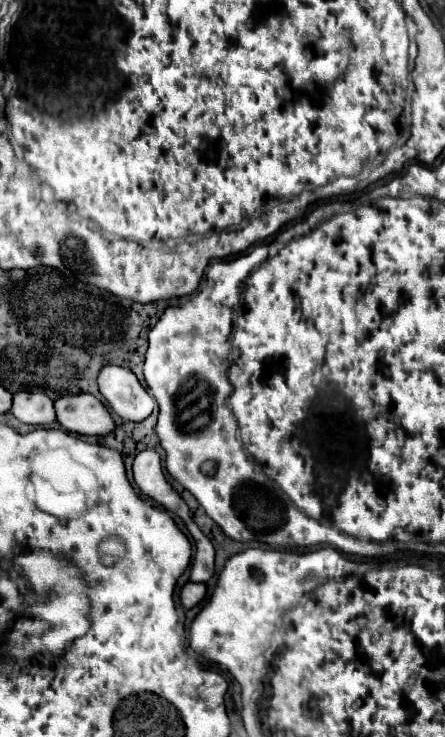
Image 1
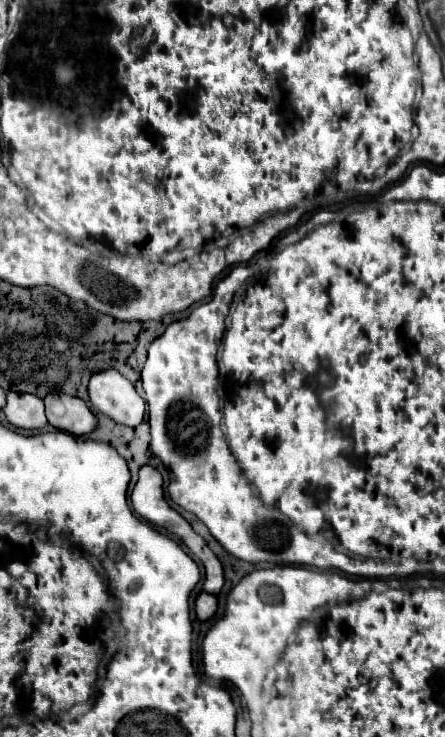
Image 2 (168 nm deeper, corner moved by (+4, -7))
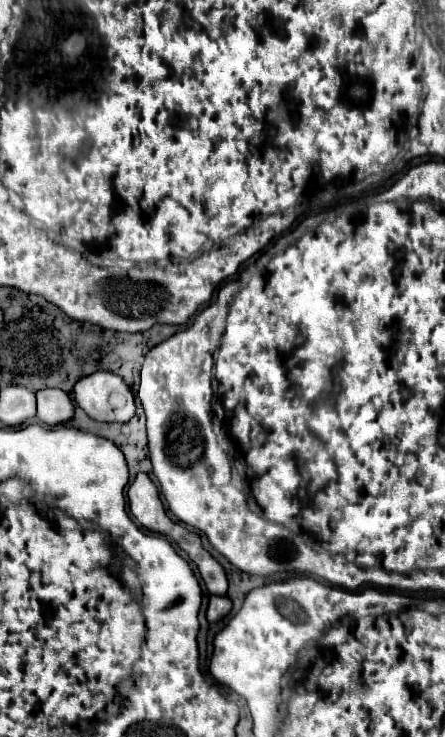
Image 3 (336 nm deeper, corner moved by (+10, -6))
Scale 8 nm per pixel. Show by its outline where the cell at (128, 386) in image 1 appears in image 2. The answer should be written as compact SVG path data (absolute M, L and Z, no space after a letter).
M104 370L90 378L88 386L92 406L124 426L138 426L144 418L144 400L116 370Z

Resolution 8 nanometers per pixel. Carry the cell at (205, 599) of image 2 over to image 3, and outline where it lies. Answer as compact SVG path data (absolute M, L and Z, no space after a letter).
M212 595L210 601L208 601L208 613L206 613L206 617L208 617L210 623L214 623L214 621L226 617L230 613L230 609L232 609L232 601L228 597L214 597Z

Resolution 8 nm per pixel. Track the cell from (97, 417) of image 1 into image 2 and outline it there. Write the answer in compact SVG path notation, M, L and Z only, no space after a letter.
M50 394L44 398L48 422L72 436L88 436L96 430L98 420L84 400L68 394Z

